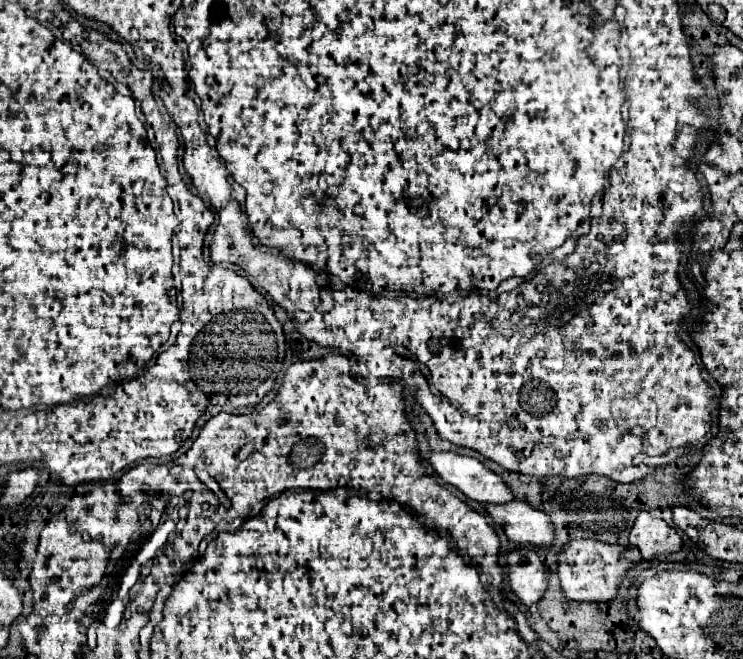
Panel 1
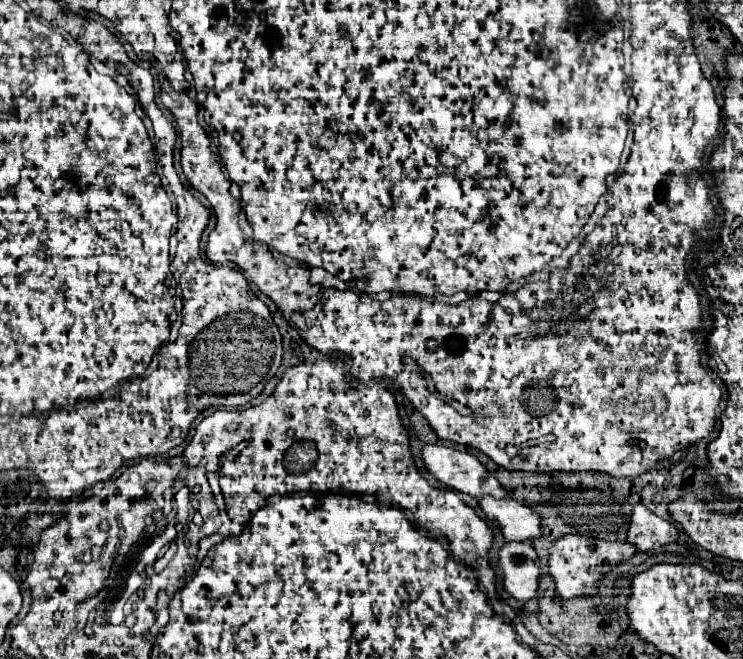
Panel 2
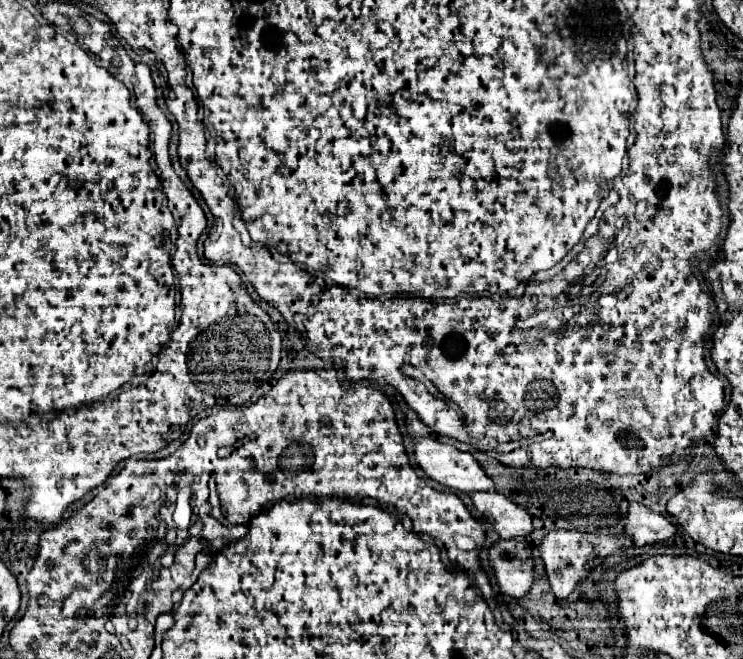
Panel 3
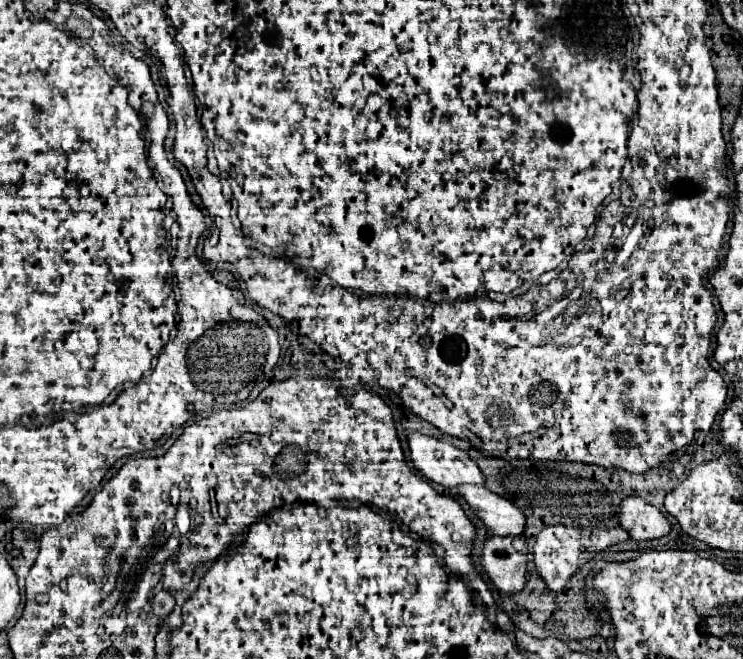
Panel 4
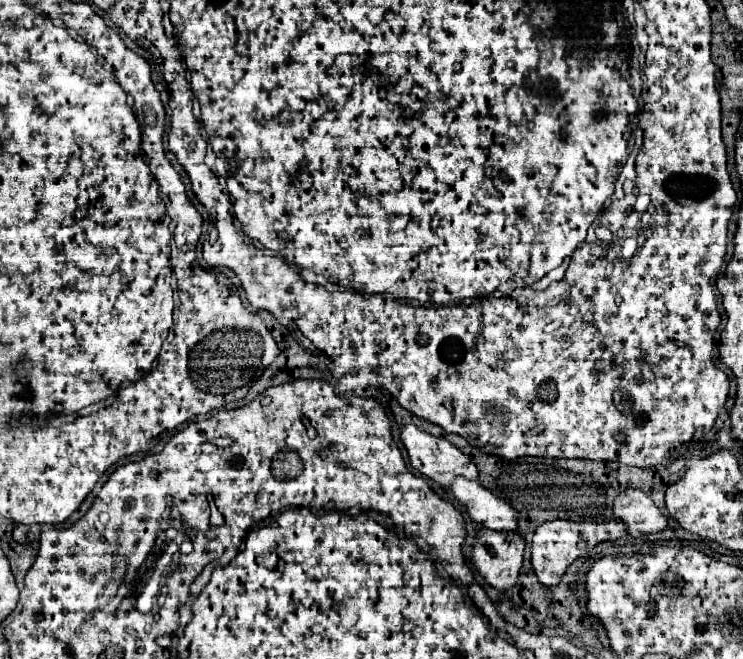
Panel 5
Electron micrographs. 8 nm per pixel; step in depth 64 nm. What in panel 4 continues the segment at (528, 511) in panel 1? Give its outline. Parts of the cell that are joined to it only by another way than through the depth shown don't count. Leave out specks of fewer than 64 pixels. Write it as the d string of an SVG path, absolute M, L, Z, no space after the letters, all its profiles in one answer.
M460 484L456 490L468 502L474 516L478 516L492 534L498 536L522 534L524 514L512 502L476 484Z

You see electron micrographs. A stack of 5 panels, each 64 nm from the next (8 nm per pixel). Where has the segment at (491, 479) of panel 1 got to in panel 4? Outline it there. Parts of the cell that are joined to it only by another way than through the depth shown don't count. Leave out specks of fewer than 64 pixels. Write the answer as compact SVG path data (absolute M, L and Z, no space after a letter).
M410 432L408 446L410 446L410 458L412 458L416 470L420 470L432 482L436 482L444 488L454 488L458 484L484 484L484 476L482 476L480 468L476 466L476 462L464 450L452 446L450 442L444 442L444 440L432 438L432 436L424 436L420 432Z

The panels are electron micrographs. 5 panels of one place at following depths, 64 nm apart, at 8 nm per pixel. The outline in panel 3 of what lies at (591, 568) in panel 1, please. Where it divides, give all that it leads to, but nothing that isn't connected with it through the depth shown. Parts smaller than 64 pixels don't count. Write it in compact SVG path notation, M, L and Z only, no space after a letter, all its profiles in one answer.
M552 530L544 536L538 546L540 558L546 568L546 576L550 586L558 598L566 598L578 580L588 576L588 562L590 558L604 558L614 554L618 548L632 546L632 538L626 534L592 534L592 532L578 532L578 530Z

